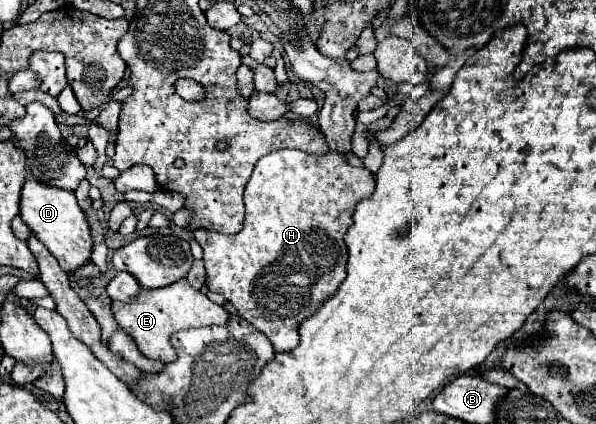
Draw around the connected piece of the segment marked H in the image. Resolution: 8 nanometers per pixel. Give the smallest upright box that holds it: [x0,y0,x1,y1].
[193,150,375,352]

